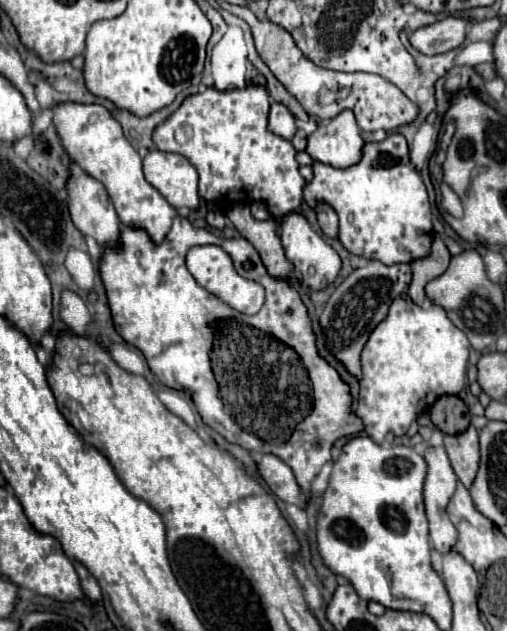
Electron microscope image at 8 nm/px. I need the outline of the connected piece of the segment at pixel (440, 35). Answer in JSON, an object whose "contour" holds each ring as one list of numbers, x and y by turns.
{"contour":[[447,16,435,24,423,26,411,34,411,44,423,54,443,54,459,48,465,42,469,20]]}

